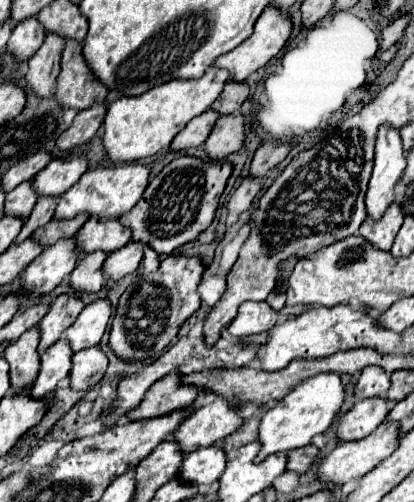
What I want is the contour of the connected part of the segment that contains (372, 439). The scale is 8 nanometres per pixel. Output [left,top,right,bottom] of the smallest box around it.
[318,422,398,486]

